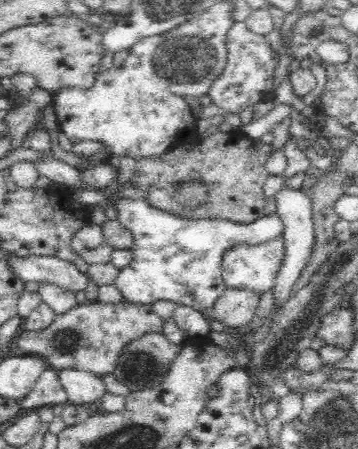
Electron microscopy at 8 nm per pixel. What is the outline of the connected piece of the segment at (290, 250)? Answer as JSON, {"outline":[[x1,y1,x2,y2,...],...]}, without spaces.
{"outline":[[284,186,274,196,276,202,276,214,280,216,281,222,284,223,285,231,283,233,284,244,287,247,287,257,280,267,279,275,275,280,272,289,273,299,275,299,276,308,281,308,292,295,292,287,296,284,296,280,300,278,305,266,310,262,313,250,315,249,313,218,311,214,311,198,304,191,292,190,288,186]]}

